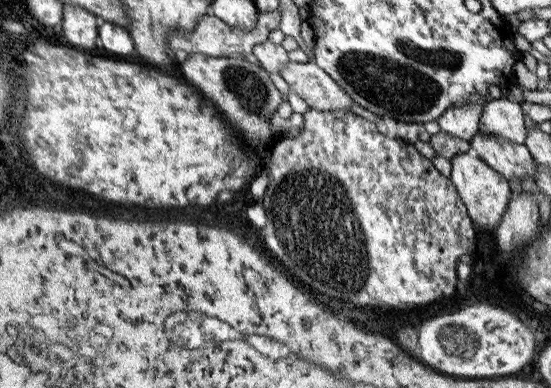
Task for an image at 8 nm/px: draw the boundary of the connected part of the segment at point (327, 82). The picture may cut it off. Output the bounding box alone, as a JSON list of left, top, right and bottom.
[280,62,354,110]

